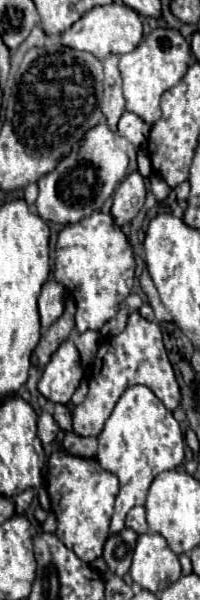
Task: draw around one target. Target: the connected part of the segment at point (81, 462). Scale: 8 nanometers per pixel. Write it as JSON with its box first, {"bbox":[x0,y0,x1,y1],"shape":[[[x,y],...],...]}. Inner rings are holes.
{"bbox":[45,448,119,562],"shape":[[[57,448],[49,456],[45,484],[51,500],[51,510],[57,518],[57,538],[85,562],[99,558],[103,554],[105,538],[109,536],[113,504],[119,492],[117,476],[103,470],[95,458],[73,456],[63,448]]]}

